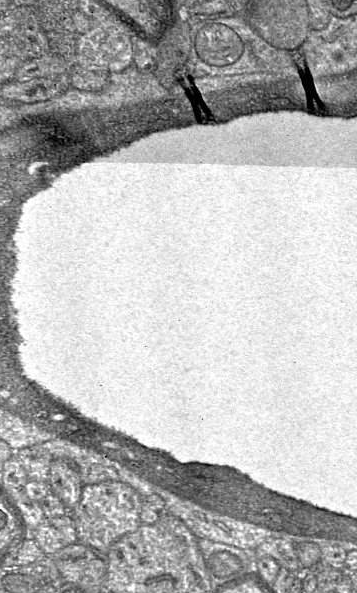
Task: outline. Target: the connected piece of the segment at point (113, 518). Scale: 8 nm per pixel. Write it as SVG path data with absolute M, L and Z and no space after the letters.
M106 481L83 486L79 503L69 511L80 543L107 553L111 545L141 525L142 497L130 486L117 481Z

